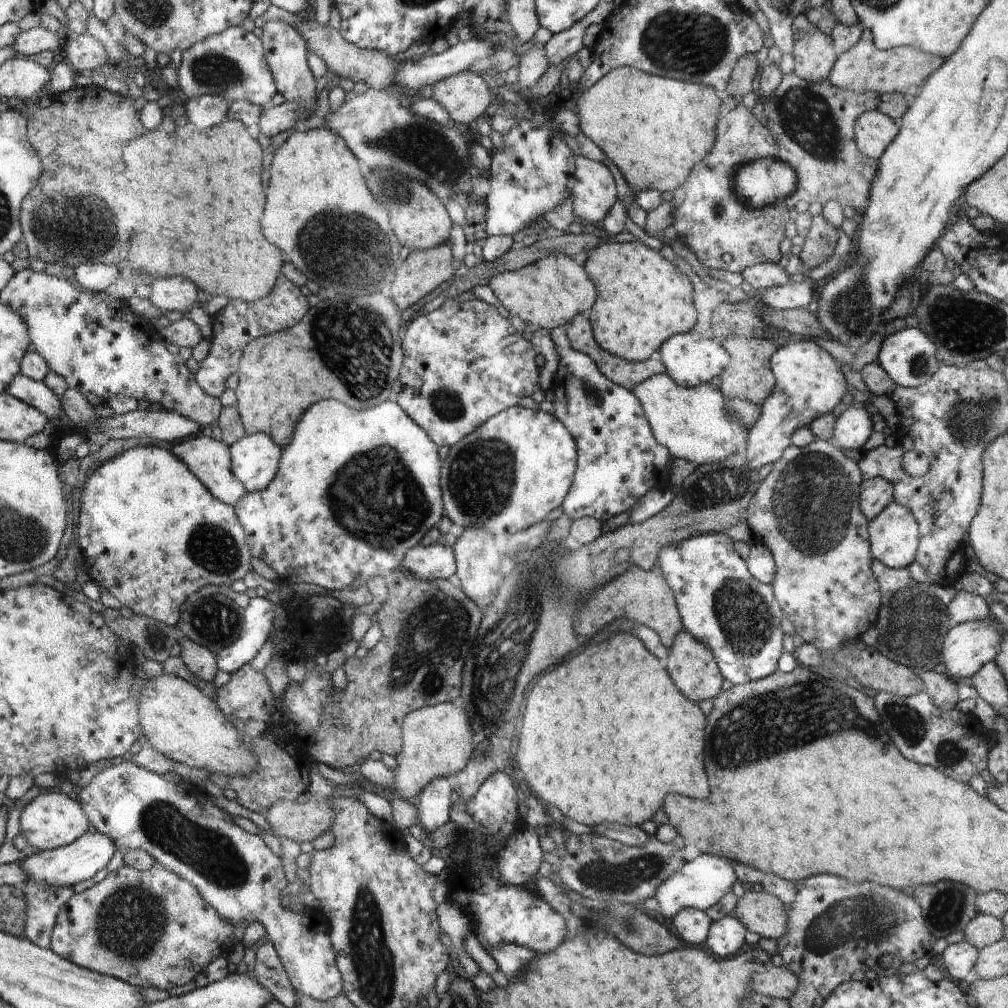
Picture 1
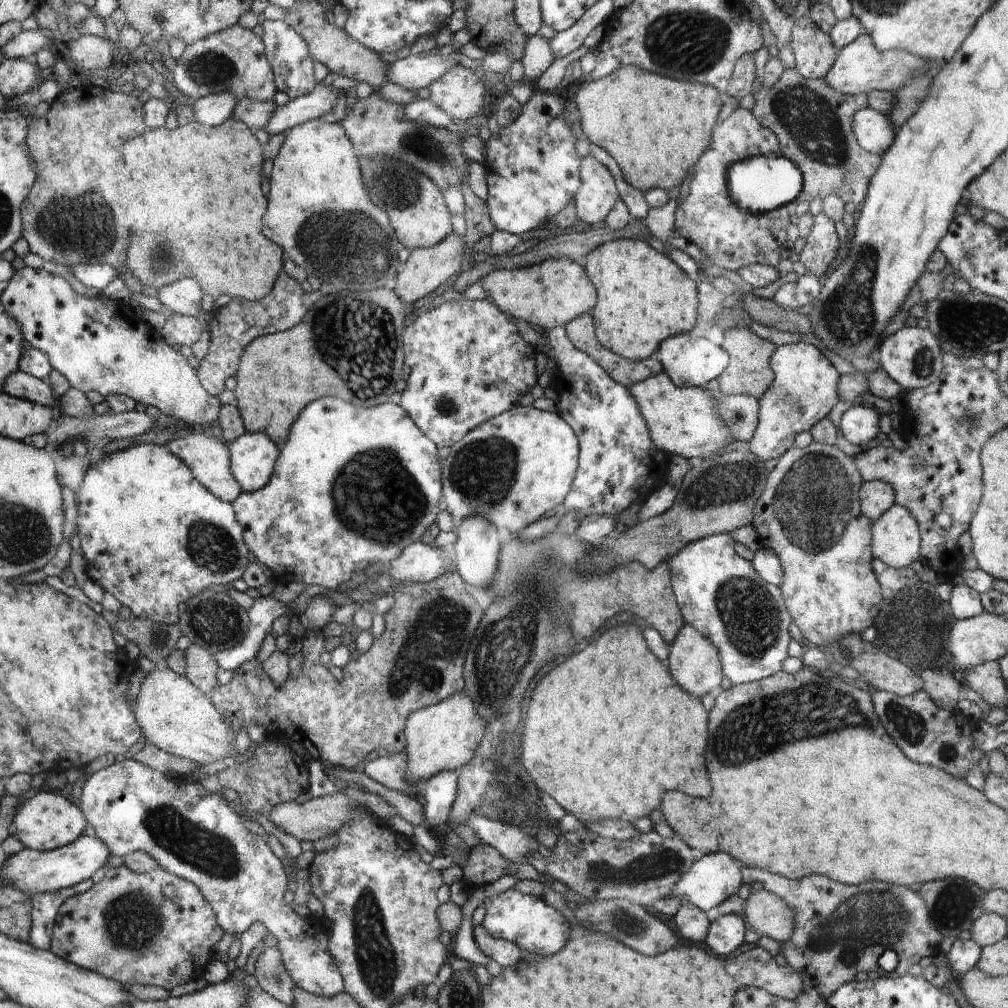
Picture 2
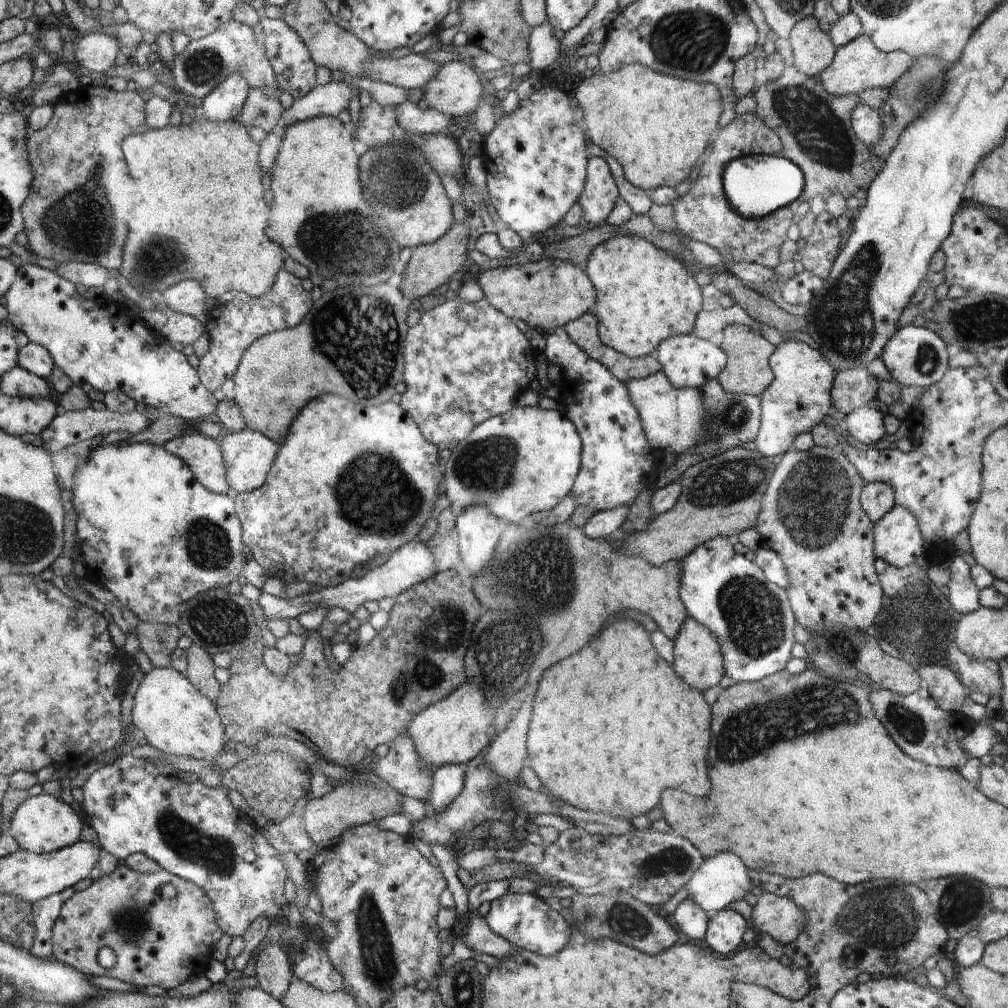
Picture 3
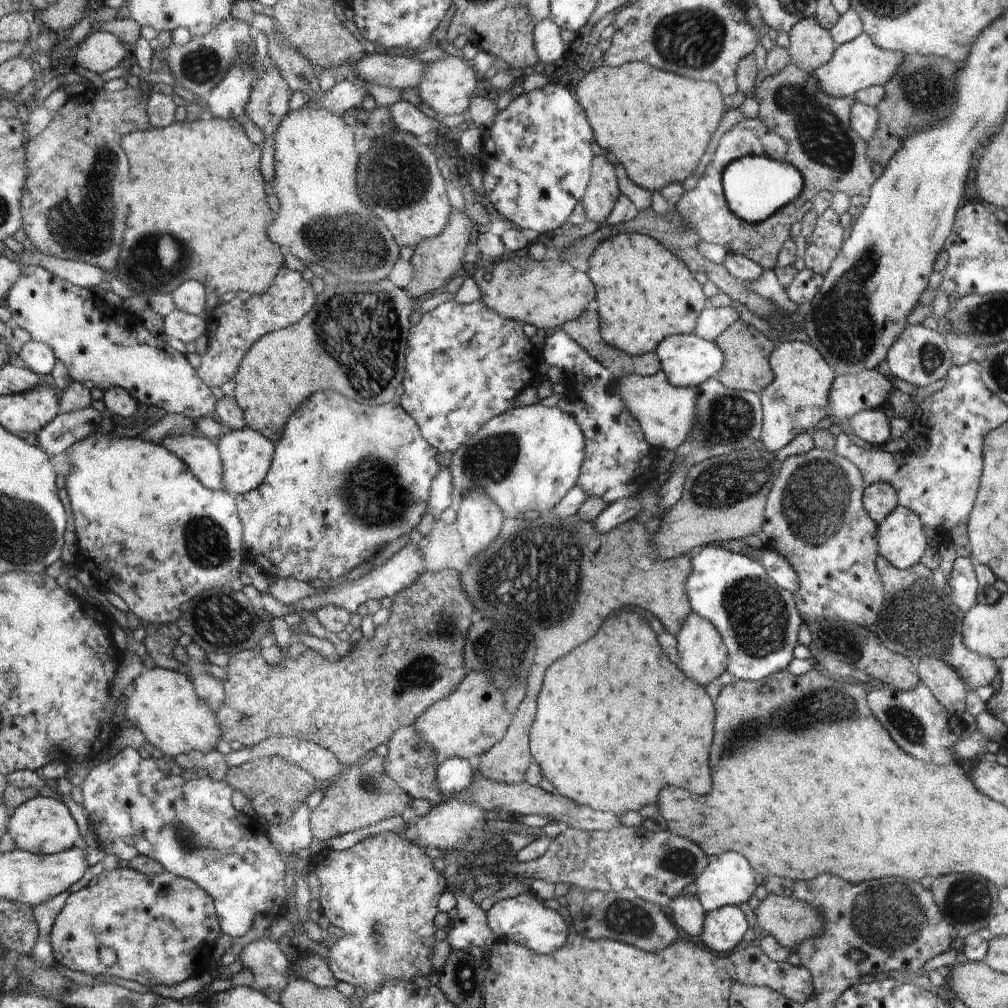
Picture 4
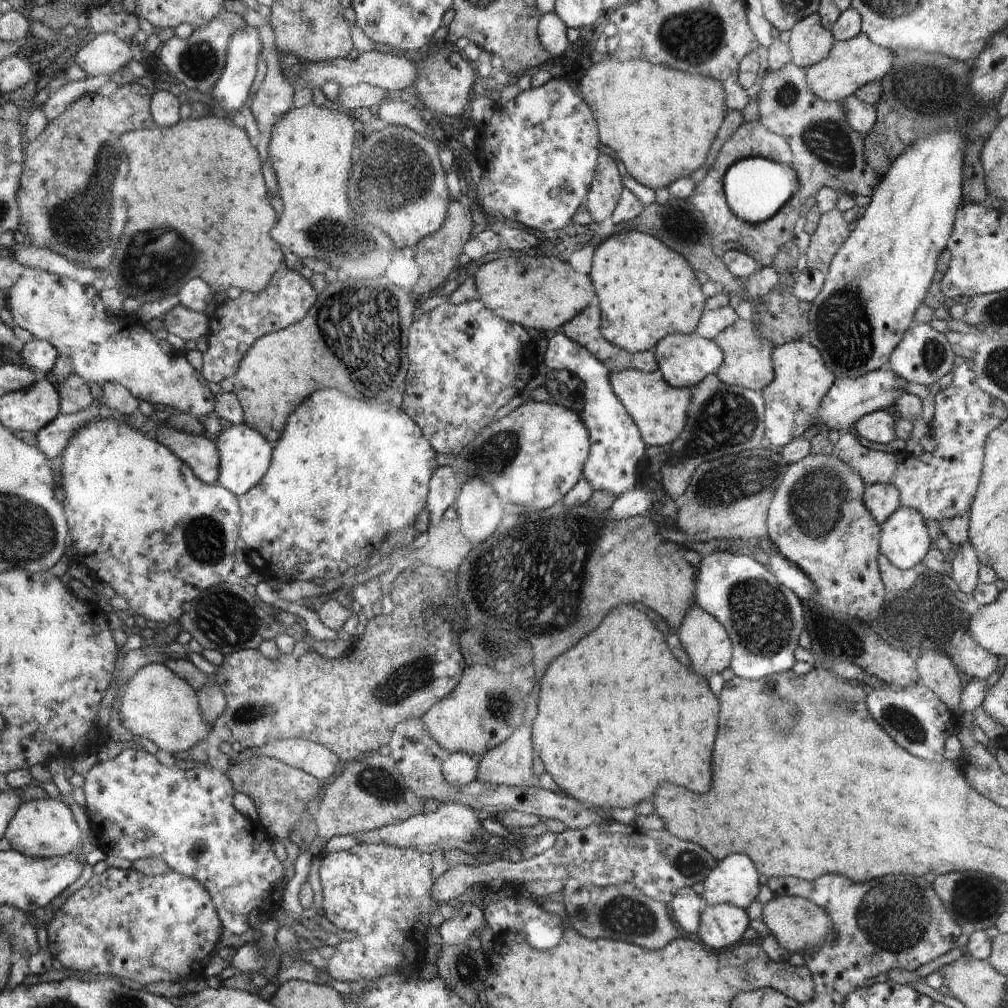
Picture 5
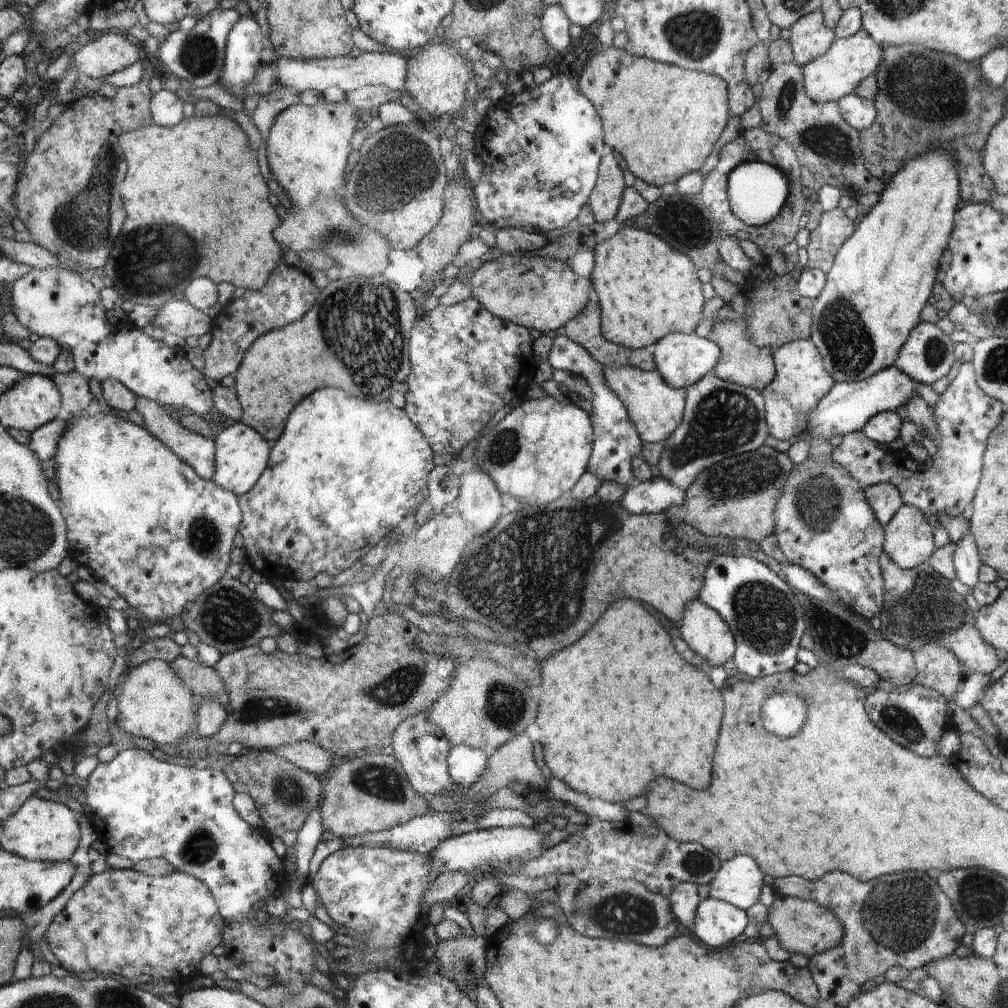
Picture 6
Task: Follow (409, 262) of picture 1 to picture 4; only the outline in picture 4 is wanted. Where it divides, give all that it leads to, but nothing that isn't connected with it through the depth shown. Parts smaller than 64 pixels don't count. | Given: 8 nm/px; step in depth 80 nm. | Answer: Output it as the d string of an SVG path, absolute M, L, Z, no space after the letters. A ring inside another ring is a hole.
M452 209L452 216L442 234L432 239L426 239L415 246L414 254L411 257L411 266L414 274L408 292L412 292L412 298L420 298L424 294L430 294L438 290L440 286L446 285L446 280L452 278L452 274L460 268L464 248L470 242L470 232L472 232L472 222L464 211Z

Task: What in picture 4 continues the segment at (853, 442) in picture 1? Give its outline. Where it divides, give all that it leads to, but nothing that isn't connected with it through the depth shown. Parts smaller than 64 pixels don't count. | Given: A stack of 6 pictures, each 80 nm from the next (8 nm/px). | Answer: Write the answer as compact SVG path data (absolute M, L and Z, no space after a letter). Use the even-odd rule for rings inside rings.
M883 408L870 409L859 412L850 420L854 434L872 445L885 444L892 438L890 435L890 421Z

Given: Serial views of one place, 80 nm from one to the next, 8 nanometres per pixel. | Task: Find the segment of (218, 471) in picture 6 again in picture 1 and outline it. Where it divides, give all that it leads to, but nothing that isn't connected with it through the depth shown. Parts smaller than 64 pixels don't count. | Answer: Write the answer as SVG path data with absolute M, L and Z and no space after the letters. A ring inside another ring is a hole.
M266 433L246 434L230 448L235 475L247 492L264 490L278 472L283 449Z

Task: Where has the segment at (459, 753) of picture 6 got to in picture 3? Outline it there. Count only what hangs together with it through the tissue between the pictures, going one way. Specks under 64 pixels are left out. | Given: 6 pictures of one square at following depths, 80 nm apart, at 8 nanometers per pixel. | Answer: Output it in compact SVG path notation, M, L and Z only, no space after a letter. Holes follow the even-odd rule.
M448 763L434 770L433 794L428 803L432 812L443 811L465 787L465 764Z

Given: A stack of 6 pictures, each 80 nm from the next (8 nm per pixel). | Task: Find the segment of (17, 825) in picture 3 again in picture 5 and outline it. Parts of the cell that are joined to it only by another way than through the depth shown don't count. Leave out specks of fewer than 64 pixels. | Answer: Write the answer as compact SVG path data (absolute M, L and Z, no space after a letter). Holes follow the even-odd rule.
M32 799L24 801L12 817L5 838L12 843L12 850L29 857L59 857L72 852L80 840L80 827L74 822L74 813L66 803L52 799Z

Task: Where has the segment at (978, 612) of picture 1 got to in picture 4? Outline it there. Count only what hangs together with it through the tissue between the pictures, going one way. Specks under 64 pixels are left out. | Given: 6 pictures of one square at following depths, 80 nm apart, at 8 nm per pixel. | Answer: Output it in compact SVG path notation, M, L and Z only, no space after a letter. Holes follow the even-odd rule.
M957 557L954 561L949 585L952 588L953 601L966 612L978 602L979 580L975 573L973 560L967 557Z

